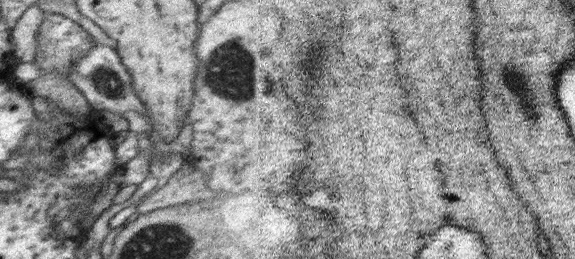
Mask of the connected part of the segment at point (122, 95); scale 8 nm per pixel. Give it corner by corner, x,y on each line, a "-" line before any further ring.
93,42
91,49
87,51
87,55
83,55
78,62
70,68
68,72
71,82
84,94
84,97
88,100
88,103
95,107
97,110
105,109
115,112
119,115
123,115
124,112
138,112
139,114
146,114
146,106
144,102
137,96
135,89
132,85
131,73
125,68
122,63
121,57
117,54
116,50
99,44
99,42

